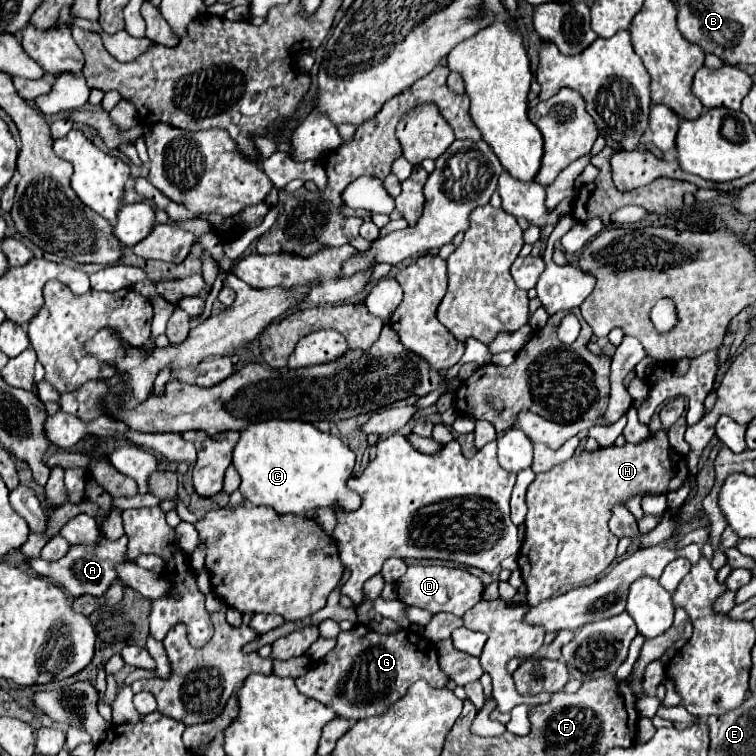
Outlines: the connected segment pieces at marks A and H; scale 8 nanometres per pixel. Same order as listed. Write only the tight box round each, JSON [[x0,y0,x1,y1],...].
[[30,536,128,598],[518,398,688,606]]

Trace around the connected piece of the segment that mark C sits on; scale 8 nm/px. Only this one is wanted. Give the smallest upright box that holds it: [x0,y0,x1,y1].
[234,420,360,516]

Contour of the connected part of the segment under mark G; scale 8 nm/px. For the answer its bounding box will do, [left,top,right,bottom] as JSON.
[296,624,450,722]

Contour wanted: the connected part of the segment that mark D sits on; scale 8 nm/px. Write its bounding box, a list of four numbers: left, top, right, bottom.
[396,566,482,616]

